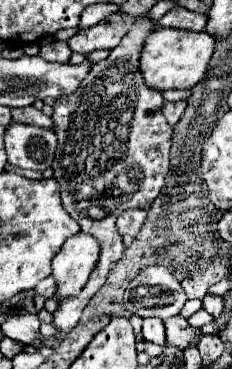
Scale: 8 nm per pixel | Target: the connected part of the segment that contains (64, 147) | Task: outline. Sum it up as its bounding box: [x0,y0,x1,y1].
[42,17,172,349]

